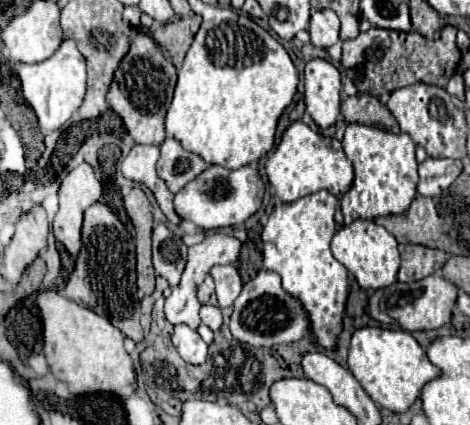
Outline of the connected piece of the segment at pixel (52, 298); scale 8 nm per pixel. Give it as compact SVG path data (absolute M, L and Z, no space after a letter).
M58 291L38 293L38 307L44 321L46 361L54 377L64 381L70 393L114 393L126 401L136 391L134 363L124 349L124 335L108 319L62 297Z

